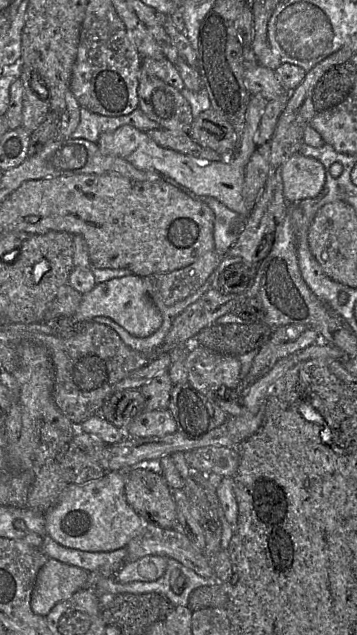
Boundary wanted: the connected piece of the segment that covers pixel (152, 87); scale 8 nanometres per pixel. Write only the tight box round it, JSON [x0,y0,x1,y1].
[137,67,194,133]

